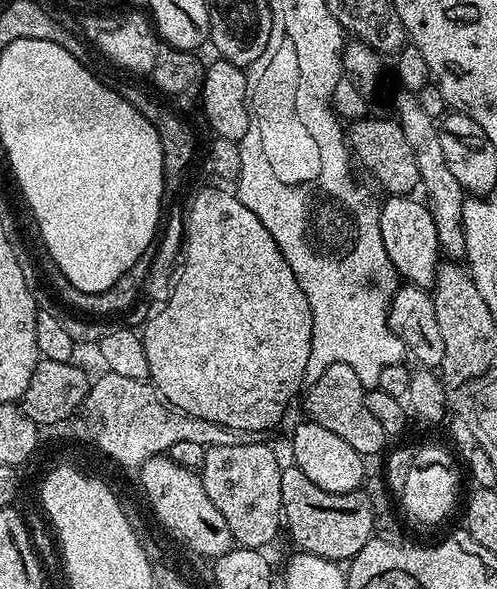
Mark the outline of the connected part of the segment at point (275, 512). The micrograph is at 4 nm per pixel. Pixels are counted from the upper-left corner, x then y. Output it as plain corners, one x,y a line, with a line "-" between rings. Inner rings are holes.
264,442
256,444
236,444
235,446
211,446
205,450
205,460
202,462
199,475
203,482
203,490
207,490
207,498
211,498
211,502
215,506
215,510
219,510
219,514
223,514
223,518
227,518
227,526
231,530
234,541
243,548
264,549
264,544
269,544
277,536
277,531
283,528
283,513
281,510
281,495
279,494
279,478
281,477
282,461
277,461
277,456
268,448

